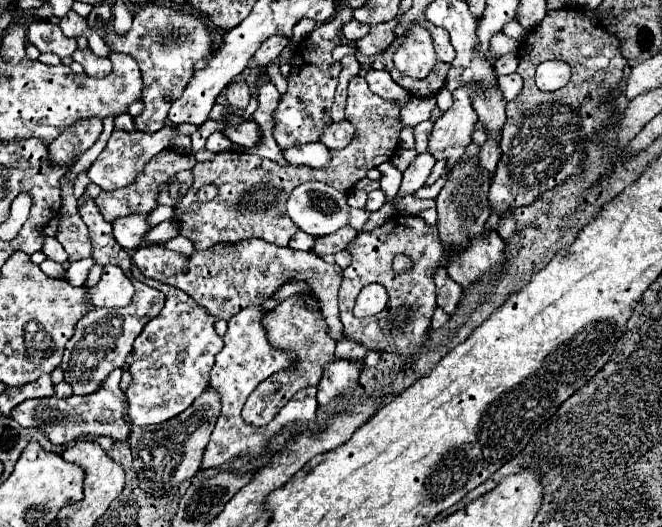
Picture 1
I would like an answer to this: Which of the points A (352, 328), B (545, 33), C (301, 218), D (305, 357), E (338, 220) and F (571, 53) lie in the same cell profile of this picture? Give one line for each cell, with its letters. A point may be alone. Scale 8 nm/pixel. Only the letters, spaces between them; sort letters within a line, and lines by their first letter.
A
B F
C E
D

